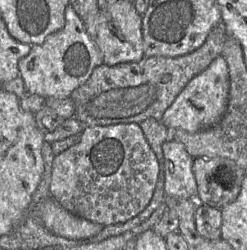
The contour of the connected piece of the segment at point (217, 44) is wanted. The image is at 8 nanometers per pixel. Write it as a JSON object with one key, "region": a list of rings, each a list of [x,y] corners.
{"region":[[[220,24],[210,31],[199,48],[186,55],[144,57],[138,62],[95,67],[88,80],[70,95],[75,106],[74,117],[87,127],[141,123],[148,118],[161,121],[165,111],[190,80],[222,55],[226,36],[224,26]]]}

